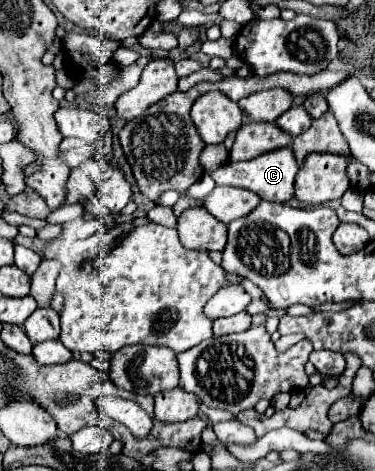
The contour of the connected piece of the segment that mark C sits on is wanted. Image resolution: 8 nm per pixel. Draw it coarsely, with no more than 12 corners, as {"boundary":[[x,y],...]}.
{"boundary":[[290,147],[228,161],[210,177],[264,201],[294,197],[298,163]]}

